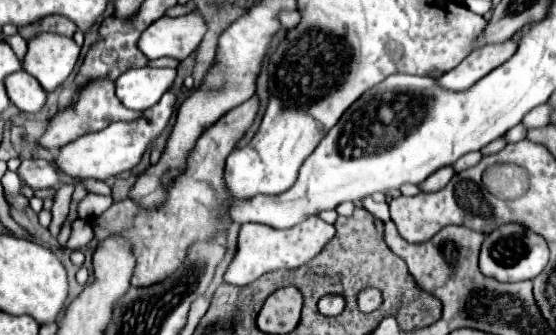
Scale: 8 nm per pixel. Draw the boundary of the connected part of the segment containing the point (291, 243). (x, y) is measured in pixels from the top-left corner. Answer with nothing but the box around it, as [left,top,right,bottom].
[224,216,334,286]

